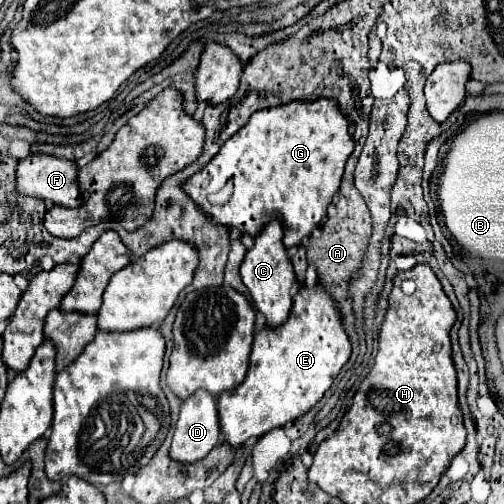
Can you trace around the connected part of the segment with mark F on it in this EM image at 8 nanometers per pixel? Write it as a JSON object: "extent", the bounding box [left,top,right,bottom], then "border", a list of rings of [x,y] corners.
{"extent":[17,153,86,208],"border":[[[33,153],[19,161],[17,165],[17,191],[31,197],[41,197],[45,201],[51,201],[55,205],[63,205],[67,208],[77,208],[86,199],[81,195],[81,185],[77,179],[79,167],[71,159],[61,159],[45,153]]]}

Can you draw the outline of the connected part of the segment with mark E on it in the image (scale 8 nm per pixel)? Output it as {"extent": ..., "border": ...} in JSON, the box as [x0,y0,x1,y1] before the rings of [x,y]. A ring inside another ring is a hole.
{"extent":[217,283,353,447],"border":[[[315,283],[313,287],[301,285],[297,295],[293,297],[289,319],[281,327],[263,327],[261,331],[255,333],[255,341],[251,349],[251,363],[249,363],[245,381],[237,385],[231,395],[223,393],[217,399],[221,433],[227,443],[231,443],[233,447],[241,447],[251,437],[261,437],[275,427],[283,427],[285,421],[295,421],[323,397],[323,393],[331,387],[333,379],[337,377],[341,367],[349,361],[351,351],[353,351],[351,339],[343,327],[341,311],[337,309],[339,309],[337,299],[331,297],[325,291],[325,287],[321,287],[321,283]]]}

